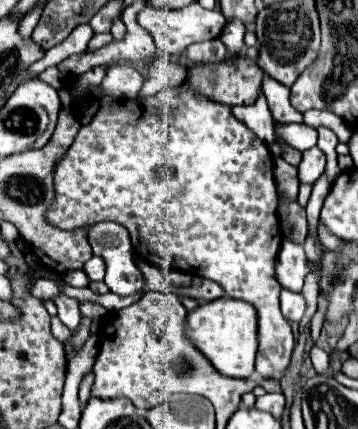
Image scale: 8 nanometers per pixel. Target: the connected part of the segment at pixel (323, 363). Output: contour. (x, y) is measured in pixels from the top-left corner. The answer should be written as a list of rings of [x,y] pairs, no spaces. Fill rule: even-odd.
[[[315,344],[311,348],[311,362],[313,362],[313,368],[317,370],[317,374],[331,374],[331,370],[329,370],[329,354],[325,350],[321,350],[319,346],[315,346]]]

